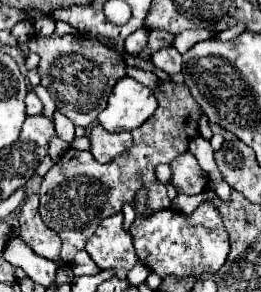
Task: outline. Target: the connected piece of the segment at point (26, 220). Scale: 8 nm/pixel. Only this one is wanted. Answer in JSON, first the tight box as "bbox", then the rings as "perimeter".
{"bbox":[20,194,62,262],"perimeter":[[[30,194],[20,210],[20,236],[26,244],[32,246],[32,250],[48,260],[58,262],[58,254],[60,254],[60,246],[62,240],[58,238],[58,234],[54,234],[54,230],[50,230],[40,214],[38,214],[38,196]]]}

